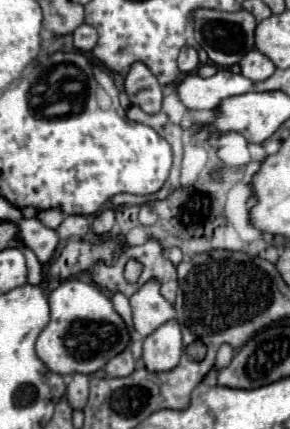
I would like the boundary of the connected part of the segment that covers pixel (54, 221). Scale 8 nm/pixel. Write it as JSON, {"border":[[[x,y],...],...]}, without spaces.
{"border":[[[49,208],[49,210],[37,210],[35,218],[49,228],[58,228],[65,216],[59,208]]]}

